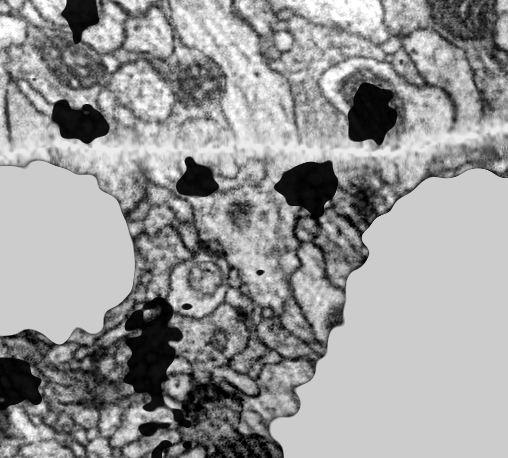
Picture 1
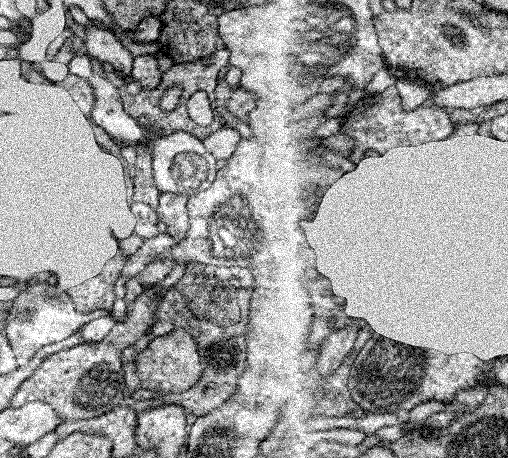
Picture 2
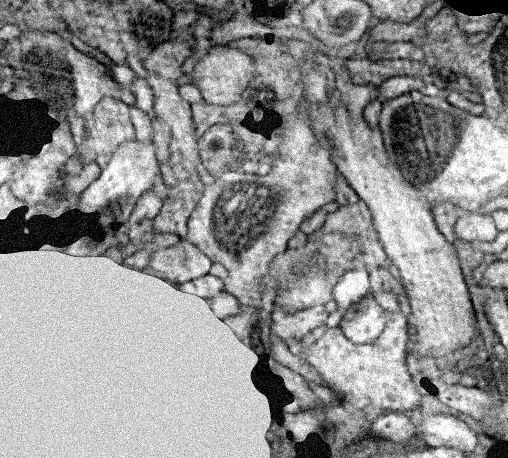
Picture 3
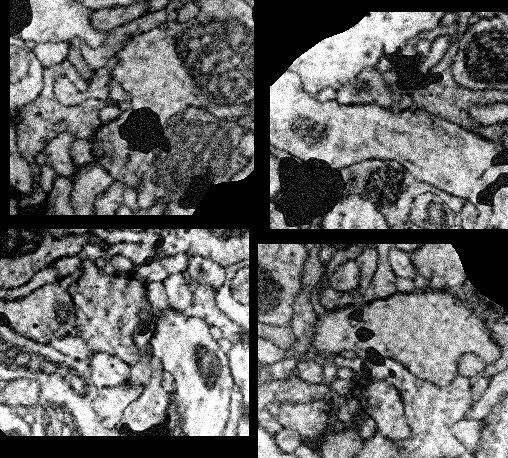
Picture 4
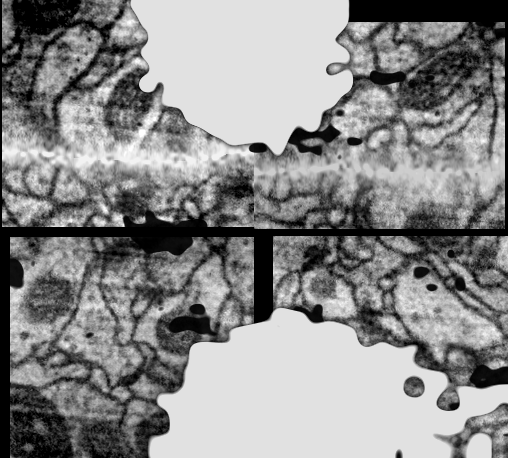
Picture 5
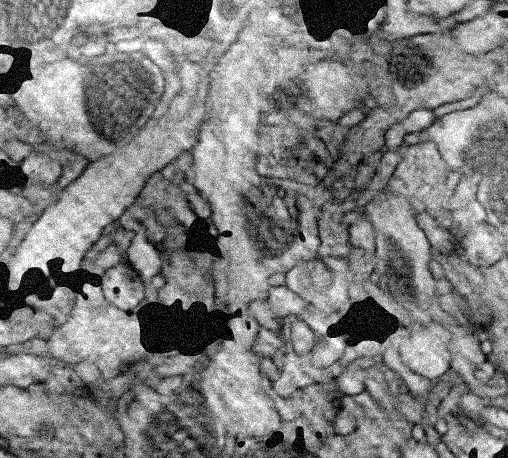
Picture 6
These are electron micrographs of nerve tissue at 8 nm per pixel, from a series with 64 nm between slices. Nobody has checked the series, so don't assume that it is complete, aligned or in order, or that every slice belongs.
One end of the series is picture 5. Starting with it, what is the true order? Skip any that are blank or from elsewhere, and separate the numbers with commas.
5, 1, 4, 2, 6, 3

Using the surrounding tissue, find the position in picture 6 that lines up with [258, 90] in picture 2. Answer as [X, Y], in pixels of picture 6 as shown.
[246, 354]

